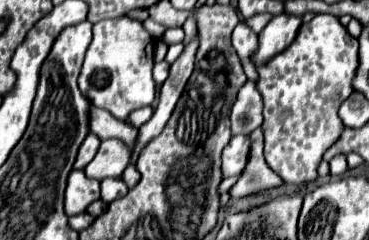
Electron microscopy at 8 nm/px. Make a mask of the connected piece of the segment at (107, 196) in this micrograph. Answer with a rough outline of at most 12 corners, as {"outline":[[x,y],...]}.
{"outline":[[103,179],[101,201],[111,203],[127,193],[121,179]]}

